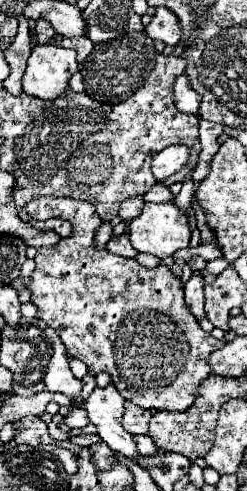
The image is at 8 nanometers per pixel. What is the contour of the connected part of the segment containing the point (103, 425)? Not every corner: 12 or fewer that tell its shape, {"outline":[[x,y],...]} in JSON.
{"outline":[[95,387],[85,401],[91,423],[111,449],[135,463],[139,451],[121,425],[121,393]]}

